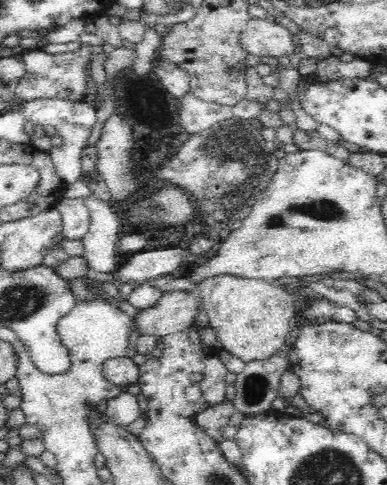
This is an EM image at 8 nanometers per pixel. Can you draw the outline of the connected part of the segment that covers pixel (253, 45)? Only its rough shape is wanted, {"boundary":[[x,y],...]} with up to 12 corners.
{"boundary":[[252,18],[240,45],[259,58],[291,58],[293,33]]}

